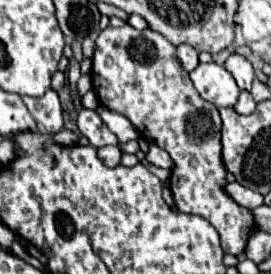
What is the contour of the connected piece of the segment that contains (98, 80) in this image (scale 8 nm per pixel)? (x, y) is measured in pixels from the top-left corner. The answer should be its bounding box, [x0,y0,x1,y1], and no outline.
[91,24,255,256]

